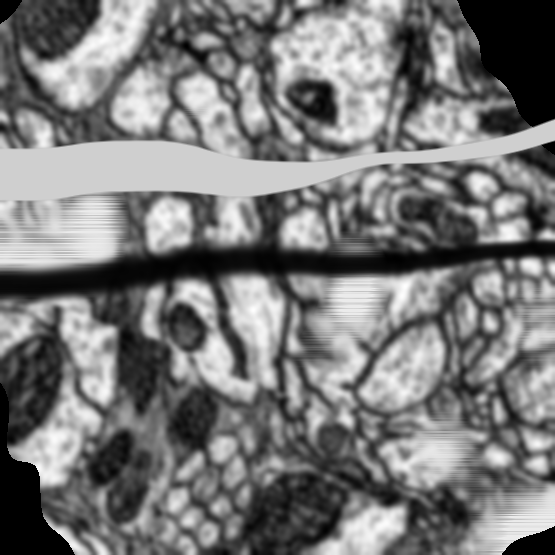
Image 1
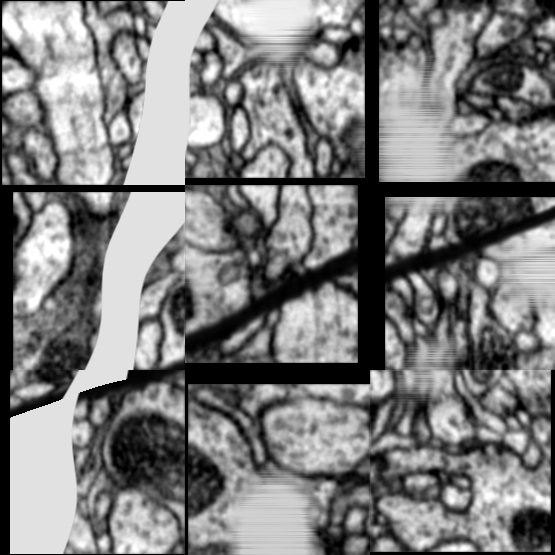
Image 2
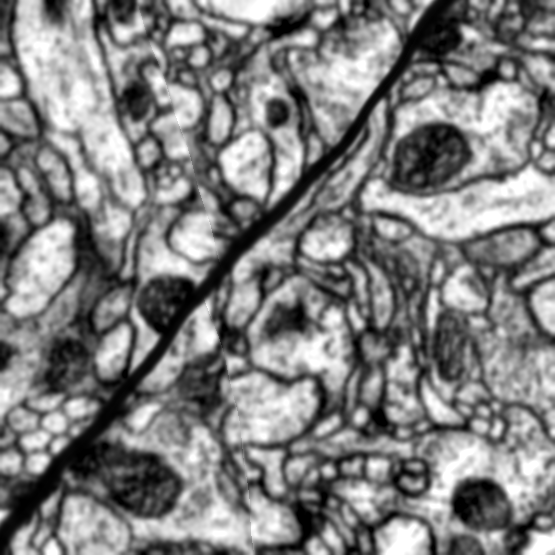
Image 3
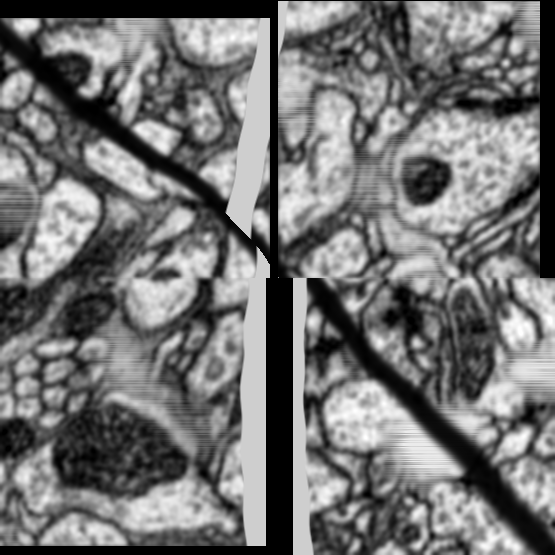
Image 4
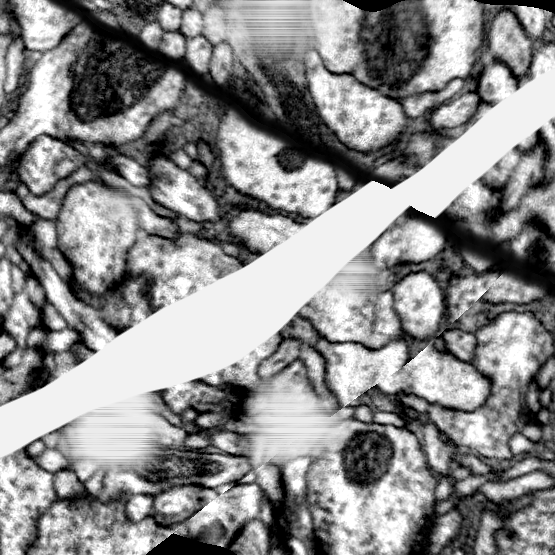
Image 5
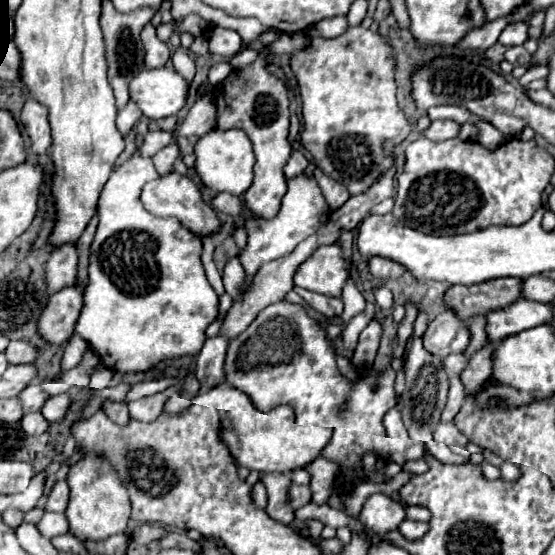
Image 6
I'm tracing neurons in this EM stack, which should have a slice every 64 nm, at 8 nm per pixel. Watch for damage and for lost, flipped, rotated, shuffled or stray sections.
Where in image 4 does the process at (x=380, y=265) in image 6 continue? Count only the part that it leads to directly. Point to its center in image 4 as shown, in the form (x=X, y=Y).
(x=402, y=243)

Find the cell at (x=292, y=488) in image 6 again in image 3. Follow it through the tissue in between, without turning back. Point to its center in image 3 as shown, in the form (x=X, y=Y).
(x=295, y=469)

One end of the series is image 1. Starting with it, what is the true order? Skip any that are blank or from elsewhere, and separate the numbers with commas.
1, 4, 5, 2, 3, 6

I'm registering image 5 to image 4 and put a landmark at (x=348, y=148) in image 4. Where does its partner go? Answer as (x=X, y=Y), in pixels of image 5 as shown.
(x=433, y=395)

